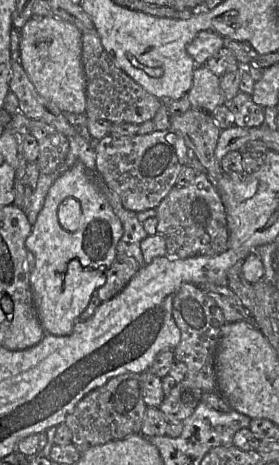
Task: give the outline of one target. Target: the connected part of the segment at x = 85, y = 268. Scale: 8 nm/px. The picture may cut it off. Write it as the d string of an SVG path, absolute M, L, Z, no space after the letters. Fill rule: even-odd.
M75 163L58 175L25 241L34 306L46 333L72 333L92 295L105 284L122 235L121 222L82 164ZM68 198L76 199L82 210L80 226L74 232L65 230L58 220L59 206Z

